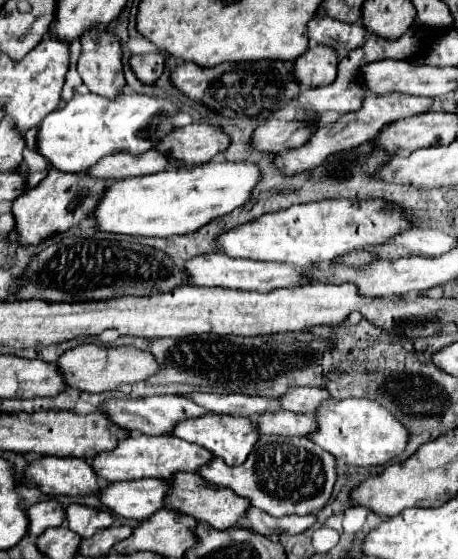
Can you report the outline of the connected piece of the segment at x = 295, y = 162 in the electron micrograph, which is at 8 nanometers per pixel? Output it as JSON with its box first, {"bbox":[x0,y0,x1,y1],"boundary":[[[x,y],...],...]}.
{"bbox":[281,94,433,174],"boundary":[[[369,94],[359,110],[349,112],[349,114],[339,114],[337,118],[329,118],[327,122],[323,122],[317,128],[317,132],[313,134],[313,138],[305,146],[281,154],[281,170],[285,170],[285,174],[293,174],[293,170],[309,170],[309,166],[319,166],[329,154],[335,154],[337,150],[349,150],[353,146],[361,146],[369,140],[375,140],[377,134],[385,126],[397,122],[399,118],[423,114],[423,112],[431,110],[431,106],[433,106],[433,98],[425,98],[425,96],[409,96],[409,94],[381,94],[381,96],[377,96],[377,94]]]}

